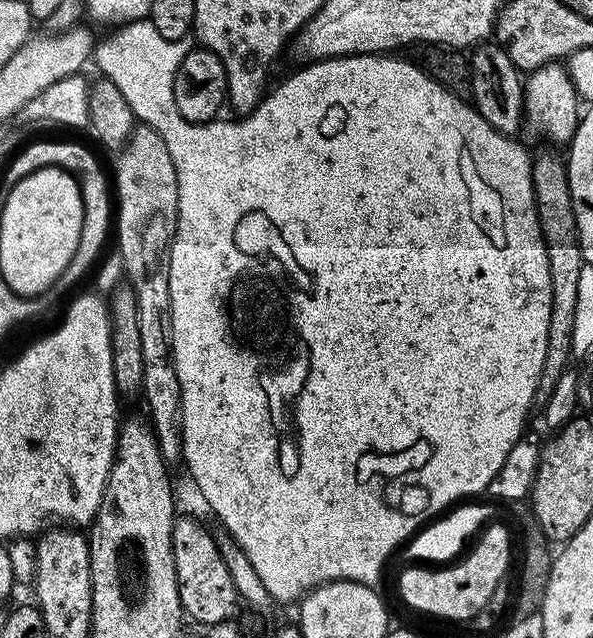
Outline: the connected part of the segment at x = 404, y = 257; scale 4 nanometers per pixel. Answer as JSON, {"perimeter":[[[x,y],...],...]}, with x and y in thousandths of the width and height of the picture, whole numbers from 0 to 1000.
{"perimeter":[[[238,31],[238,33],[234,33],[234,34],[212,34],[212,36],[207,36],[207,38],[204,38],[204,39],[201,39],[201,41],[197,41],[197,42],[194,42],[194,45],[191,45],[191,47],[189,47],[189,49],[187,49],[187,50],[182,50],[182,55],[179,55],[179,56],[177,56],[177,60],[175,60],[175,61],[172,61],[172,63],[170,63],[170,66],[169,66],[169,61],[167,61],[167,64],[164,64],[164,66],[162,66],[162,67],[160,67],[160,72],[159,72],[159,103],[160,103],[160,97],[162,97],[162,103],[164,103],[164,107],[165,107],[165,108],[169,108],[169,111],[167,111],[167,114],[169,114],[169,116],[170,116],[170,118],[174,118],[174,121],[179,121],[179,122],[182,122],[182,124],[184,124],[184,125],[187,125],[187,129],[191,129],[191,132],[194,132],[194,133],[196,133],[196,135],[197,135],[197,138],[199,138],[199,144],[206,144],[206,150],[212,150],[212,163],[219,163],[219,169],[221,169],[221,171],[223,171],[223,174],[224,174],[224,176],[226,176],[226,182],[228,182],[228,183],[229,183],[229,190],[231,190],[231,193],[236,193],[236,194],[241,194],[241,196],[246,196],[246,197],[256,197],[256,199],[258,199],[258,201],[260,201],[260,207],[266,207],[266,213],[273,213],[273,219],[280,219],[280,232],[282,232],[282,235],[283,235],[283,237],[285,237],[285,238],[287,238],[287,251],[293,251],[293,270],[295,270],[295,271],[297,271],[297,274],[298,274],[298,276],[300,276],[300,351],[298,351],[298,353],[297,353],[297,368],[295,368],[295,370],[293,370],[293,376],[292,376],[292,378],[290,378],[290,389],[288,389],[288,392],[285,392],[285,395],[283,395],[283,406],[285,406],[285,408],[287,408],[287,476],[288,476],[288,478],[290,478],[290,556],[292,556],[292,558],[293,558],[293,571],[295,571],[295,572],[297,572],[297,575],[298,575],[298,577],[300,577],[300,602],[307,602],[307,699],[309,699],[309,702],[310,702],[310,710],[309,710],[309,713],[307,713],[307,718],[309,718],[309,723],[310,723],[310,724],[312,724],[312,726],[314,726],[314,724],[315,724],[315,723],[317,723],[317,743],[319,743],[319,746],[320,746],[320,748],[324,748],[324,749],[325,749],[325,752],[327,752],[327,754],[331,754],[331,762],[332,762],[332,765],[334,765],[334,766],[337,766],[337,774],[339,774],[339,777],[341,777],[341,779],[344,779],[344,781],[346,781],[346,784],[347,784],[347,785],[351,785],[351,793],[352,793],[352,796],[354,796],[354,798],[358,798],[358,799],[359,799],[359,803],[361,803],[361,804],[364,804],[364,806],[366,806],[366,809],[368,809],[368,810],[371,810],[371,820],[369,820],[369,823],[371,823],[371,824],[373,824],[373,826],[376,826],[376,829],[378,829],[378,831],[381,831],[381,832],[383,832],[383,834],[384,834],[384,837],[386,837],[386,840],[390,840],[390,842],[391,842],[391,843],[393,843],[393,846],[396,846],[396,848],[398,848],[398,850],[400,850],[400,853],[401,853],[401,854],[403,854],[403,856],[405,856],[405,857],[406,857],[406,859],[408,859],[408,865],[411,865],[411,867],[413,867],[413,868],[415,868],[415,876],[417,876],[417,878],[422,878],[422,884],[425,884],[425,886],[427,886],[427,887],[428,887],[428,895],[432,895],[432,897],[435,897],[435,904],[437,904],[437,908],[438,908],[438,909],[442,909],[442,914],[444,914],[444,915],[447,915],[447,918],[449,918],[449,925],[452,925],[452,928],[455,928],[455,934],[457,934],[457,936],[459,936],[459,937],[460,937],[460,940],[462,940],[462,944],[464,944],[464,945],[465,945],[465,947],[474,947],[474,944],[492,944],[492,947],[499,947],[499,945],[504,945],[504,942],[506,942],[506,939],[508,939],[508,937],[511,937],[511,936],[513,936],[513,933],[516,933],[516,931],[519,931],[519,929],[521,929],[521,928],[523,928],[523,926],[524,926],[524,925],[531,925],[531,923],[533,923],[533,920],[535,920],[535,918],[548,918],[548,917],[550,917],[550,915],[551,915],[551,914],[553,914],[553,912],[602,912],[602,914],[604,914],[604,915],[610,915],[610,917],[612,917],[612,918],[626,918],[626,920],[632,920],[632,918],[634,918],[634,917],[636,917],[636,914],[634,914],[634,911],[637,911],[637,909],[639,909],[639,906],[641,906],[641,898],[644,898],[644,897],[646,897],[646,893],[651,893],[651,889],[653,889],[653,887],[654,887],[654,886],[656,886],[656,882],[654,882],[654,879],[653,879],[653,878],[649,878],[649,876],[648,876],[648,868],[654,868],[654,862],[661,862],[661,854],[664,854],[664,851],[668,851],[668,850],[669,850],[669,846],[673,846],[673,843],[681,843],[681,837],[688,837],[688,831],[695,831],[695,824],[702,824],[702,818],[708,818],[708,812],[717,812],[717,809],[720,809],[720,806],[728,806],[728,799],[735,799],[735,793],[749,793],[749,787],[755,787],[755,781],[776,781],[776,782],[779,782],[779,784],[789,784],[789,782],[794,782],[794,781],[789,781],[789,779],[793,779],[793,777],[794,777],[794,774],[809,774],[809,773],[811,773],[811,774],[813,774],[813,776],[815,776],[815,774],[816,774],[816,773],[818,773],[818,770],[821,770],[821,765],[823,765],[823,760],[825,760],[825,759],[826,759],[826,752],[833,752],[833,746],[840,746],[840,734],[847,734],[847,727],[848,727],[848,726],[850,726],[850,724],[852,724],[852,721],[853,721],[853,715],[855,715],[855,713],[857,713],[857,712],[858,712],[858,710],[860,710],[860,702],[867,702],[867,696],[868,696],[868,694],[870,694],[870,691],[874,691],[874,690],[875,690],[875,688],[877,688],[877,685],[879,685],[879,683],[880,683],[880,682],[882,682],[882,680],[884,680],[884,679],[885,679],[885,674],[884,674],[884,660],[887,660],[887,658],[889,658],[889,655],[890,655],[890,641],[894,641],[894,639],[895,639],[895,641],[899,641],[899,636],[901,636],[901,627],[902,627],[902,610],[904,610],[904,608],[907,608],[907,599],[909,599],[909,585],[911,585],[911,583],[914,583],[914,571],[916,571],[916,564],[917,564],[917,563],[919,563],[919,560],[921,560],[921,539],[922,539],[922,522],[924,522],[924,519],[926,519],[926,517],[927,517],[927,489],[929,489],[929,442],[927,442],[927,408],[921,408],[921,389],[919,389],[919,387],[917,387],[917,378],[916,378],[916,376],[914,376],[914,364],[912,364],[912,362],[911,362],[911,351],[909,351],[909,348],[907,348],[907,332],[906,332],[906,331],[904,331],[904,315],[902,315],[902,313],[901,313],[901,295],[899,295],[899,293],[897,293],[897,248],[895,248],[895,246],[894,246],[894,241],[889,241],[889,238],[887,238],[887,237],[884,237],[884,235],[882,235],[882,232],[880,232],[880,230],[877,230],[877,229],[875,229],[875,226],[874,226],[874,224],[870,224],[870,219],[865,219],[865,218],[863,218],[863,216],[862,216],[862,215],[858,215],[858,212],[855,212],[855,210],[841,210],[841,207],[840,207],[840,205],[836,205],[836,204],[835,204],[835,202],[833,202],[833,201],[826,201],[826,194],[820,194],[820,188],[813,188],[813,182],[811,182],[811,180],[809,180],[809,179],[804,179],[804,176],[803,176],[803,169],[801,169],[801,165],[796,165],[796,163],[791,163],[791,161],[789,161],[789,160],[788,160],[788,158],[784,158],[784,155],[782,155],[782,154],[781,154],[781,152],[771,152],[771,150],[767,150],[767,149],[766,149],[766,147],[764,147],[764,146],[762,146],[762,143],[761,143],[761,141],[757,141],[757,139],[755,139],[755,138],[754,138],[754,136],[750,136],[750,135],[747,135],[747,133],[745,133],[745,130],[742,130],[742,129],[739,129],[739,127],[735,127],[735,125],[734,125],[734,124],[730,124],[730,122],[728,122],[728,121],[727,121],[727,119],[725,119],[725,118],[722,118],[722,116],[720,116],[720,113],[718,113],[718,111],[717,111],[717,110],[715,110],[715,108],[708,108],[708,107],[707,107],[707,105],[703,105],[703,103],[702,103],[702,102],[700,102],[700,99],[698,99],[698,97],[696,97],[696,96],[693,96],[693,94],[683,94],[683,97],[680,97],[680,94],[678,94],[678,92],[675,92],[675,91],[661,91],[661,89],[668,89],[668,88],[656,88],[656,86],[654,86],[654,85],[653,85],[653,83],[648,83],[648,82],[642,82],[642,83],[637,83],[637,85],[587,85],[587,86],[583,86],[583,89],[580,89],[580,91],[541,91],[541,92],[538,92],[538,94],[526,94],[526,96],[521,96],[521,97],[519,97],[519,99],[518,99],[518,100],[513,100],[513,102],[508,102],[508,103],[513,103],[513,105],[509,105],[509,107],[508,107],[508,110],[499,110],[499,111],[496,111],[496,113],[494,113],[494,116],[492,116],[492,118],[489,118],[489,119],[487,119],[487,122],[486,122],[486,124],[482,124],[482,125],[481,125],[481,129],[479,129],[479,130],[476,130],[476,132],[474,132],[474,135],[472,135],[472,136],[469,136],[469,138],[467,138],[467,141],[464,141],[464,138],[459,138],[459,139],[454,139],[454,141],[452,141],[452,143],[450,143],[450,146],[447,146],[447,149],[445,149],[445,152],[444,152],[444,154],[440,154],[440,155],[438,155],[438,160],[437,160],[437,161],[435,161],[435,163],[433,163],[433,165],[432,165],[432,171],[430,171],[430,172],[427,172],[427,174],[425,174],[425,177],[423,177],[423,179],[415,179],[415,180],[410,180],[410,183],[406,183],[406,185],[405,185],[405,187],[403,187],[403,188],[391,188],[391,190],[398,190],[398,191],[371,191],[371,190],[373,190],[373,188],[359,188],[359,190],[356,190],[356,191],[317,191],[317,190],[315,190],[315,188],[312,188],[312,185],[310,185],[310,183],[309,183],[309,182],[307,182],[307,176],[300,176],[300,163],[298,163],[298,161],[297,161],[297,158],[295,158],[295,157],[293,157],[293,125],[295,125],[295,124],[297,124],[297,114],[298,114],[298,113],[302,113],[302,111],[304,111],[304,102],[305,102],[305,100],[307,100],[307,94],[309,94],[309,92],[310,92],[310,89],[312,89],[312,88],[315,88],[315,85],[317,85],[317,82],[319,82],[319,77],[320,77],[320,72],[319,72],[319,67],[317,67],[317,66],[315,66],[315,64],[312,64],[312,61],[309,61],[309,60],[302,60],[302,61],[300,61],[300,63],[280,63],[280,56],[272,56],[272,53],[270,53],[270,52],[268,52],[268,50],[266,50],[266,44],[260,44],[260,38],[258,38],[258,36],[256,36],[256,34],[255,34],[255,33],[253,33],[253,31]]]}

